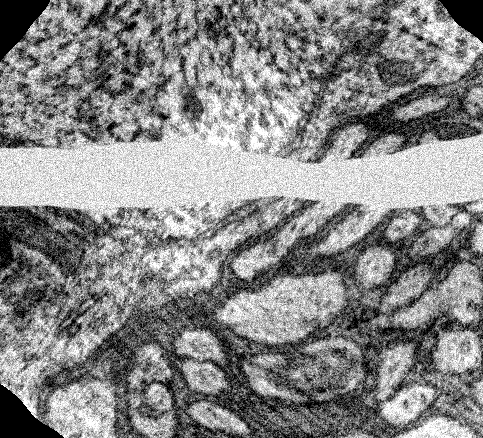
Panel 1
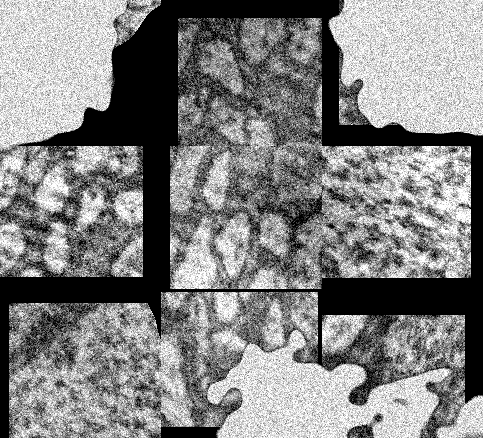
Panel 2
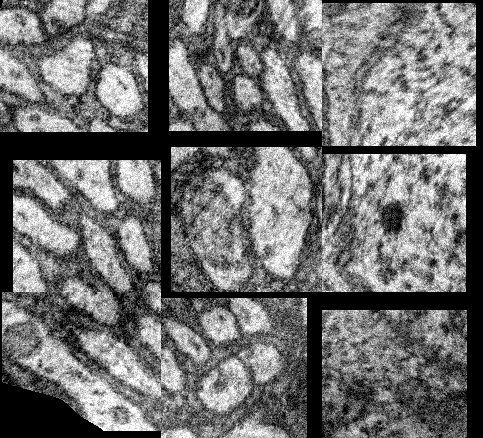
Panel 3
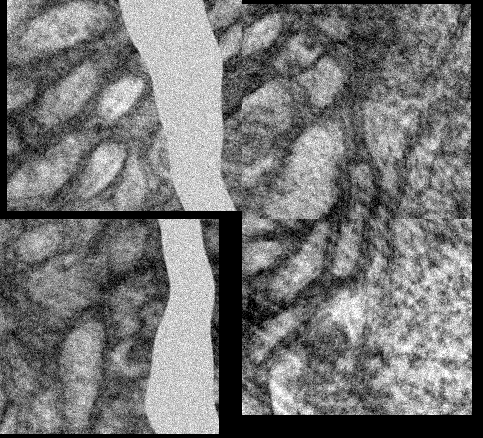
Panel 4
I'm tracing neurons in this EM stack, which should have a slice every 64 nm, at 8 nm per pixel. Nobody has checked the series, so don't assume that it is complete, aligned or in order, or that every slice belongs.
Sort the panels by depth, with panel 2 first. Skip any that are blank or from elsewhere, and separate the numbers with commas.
2, 3, 1, 4

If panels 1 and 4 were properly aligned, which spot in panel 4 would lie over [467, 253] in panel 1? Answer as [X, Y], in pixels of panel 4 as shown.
[99, 301]

